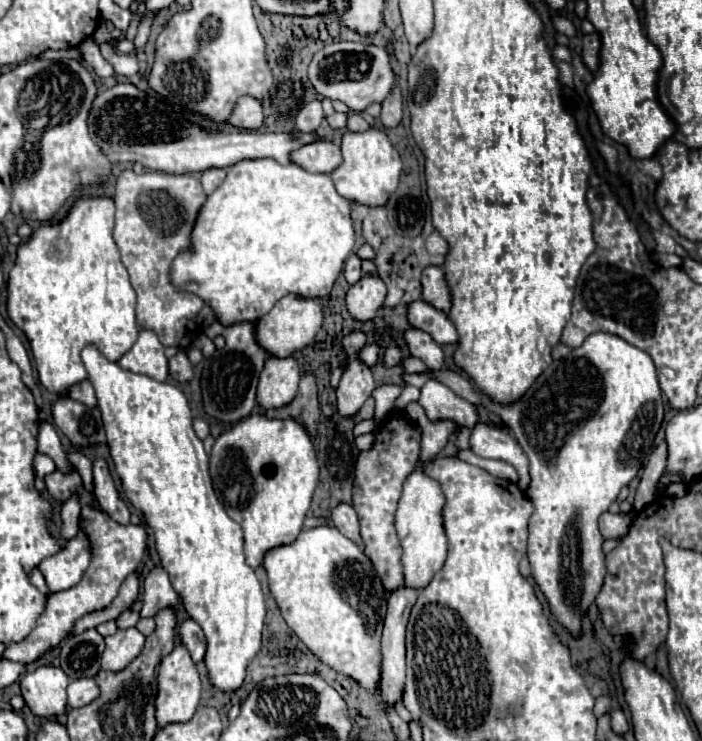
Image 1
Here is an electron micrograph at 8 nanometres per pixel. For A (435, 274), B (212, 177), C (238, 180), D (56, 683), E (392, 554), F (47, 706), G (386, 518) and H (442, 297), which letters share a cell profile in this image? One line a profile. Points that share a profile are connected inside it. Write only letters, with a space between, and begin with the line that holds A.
A H
B
C
D F
E G

